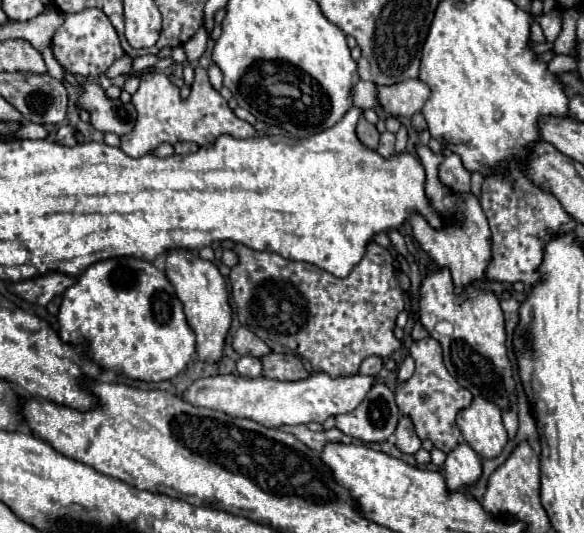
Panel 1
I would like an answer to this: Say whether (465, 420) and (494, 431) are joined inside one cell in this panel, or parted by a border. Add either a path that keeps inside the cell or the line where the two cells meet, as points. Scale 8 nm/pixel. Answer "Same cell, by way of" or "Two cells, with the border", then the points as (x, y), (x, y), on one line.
Same cell, by way of (478, 428)

